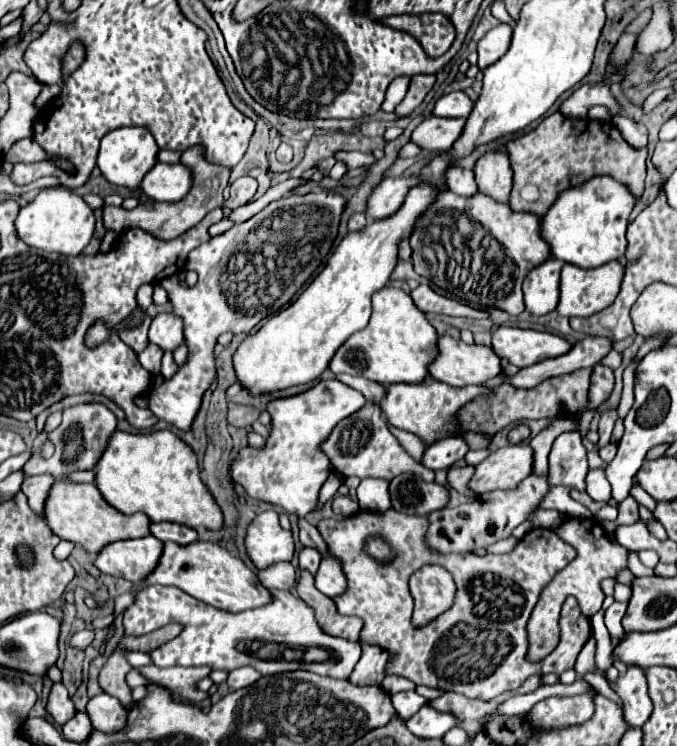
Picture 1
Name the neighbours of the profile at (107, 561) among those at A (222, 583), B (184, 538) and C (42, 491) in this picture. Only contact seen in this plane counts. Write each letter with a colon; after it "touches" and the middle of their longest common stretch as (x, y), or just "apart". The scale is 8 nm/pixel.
A: touches (156, 566)
B: touches (158, 538)
C: apart

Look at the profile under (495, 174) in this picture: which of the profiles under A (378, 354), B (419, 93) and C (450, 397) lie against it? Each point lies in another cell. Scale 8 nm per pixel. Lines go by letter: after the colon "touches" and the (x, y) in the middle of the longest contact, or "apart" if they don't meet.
A: apart
B: apart
C: apart

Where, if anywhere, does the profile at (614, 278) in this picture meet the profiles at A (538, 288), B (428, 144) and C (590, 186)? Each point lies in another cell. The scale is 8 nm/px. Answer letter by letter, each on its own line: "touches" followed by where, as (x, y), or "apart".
A: touches (559, 286)
B: apart
C: touches (590, 268)

